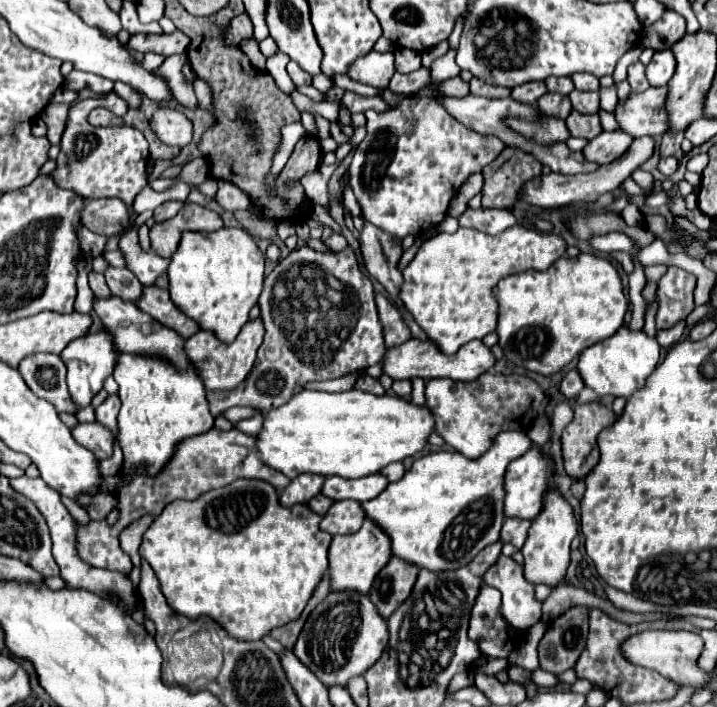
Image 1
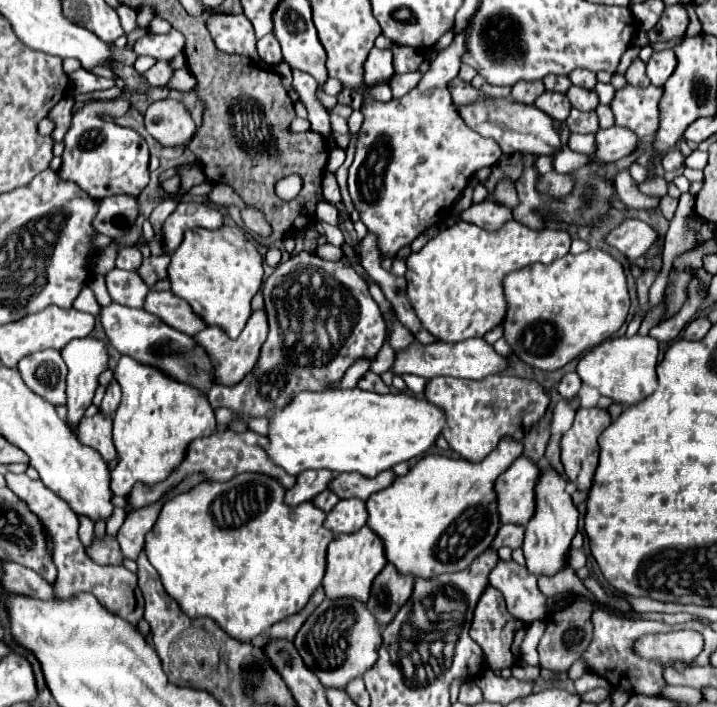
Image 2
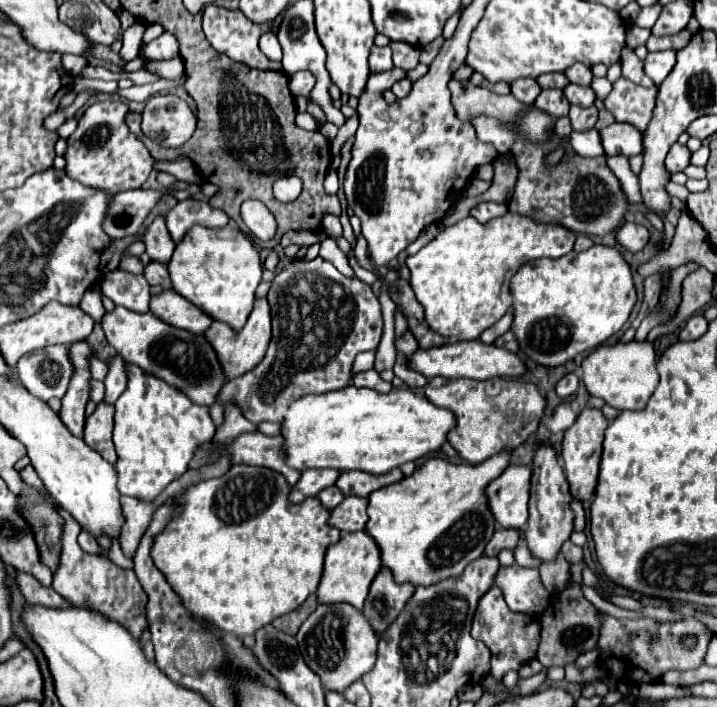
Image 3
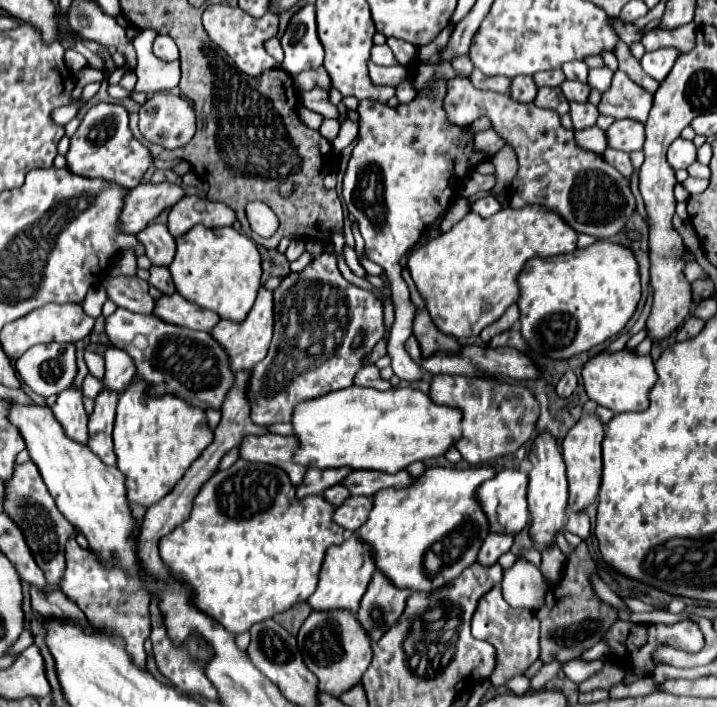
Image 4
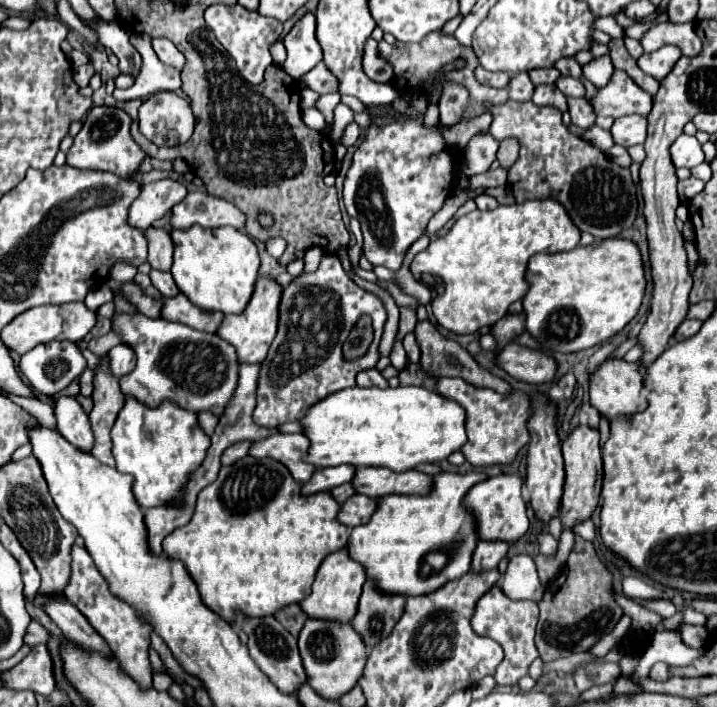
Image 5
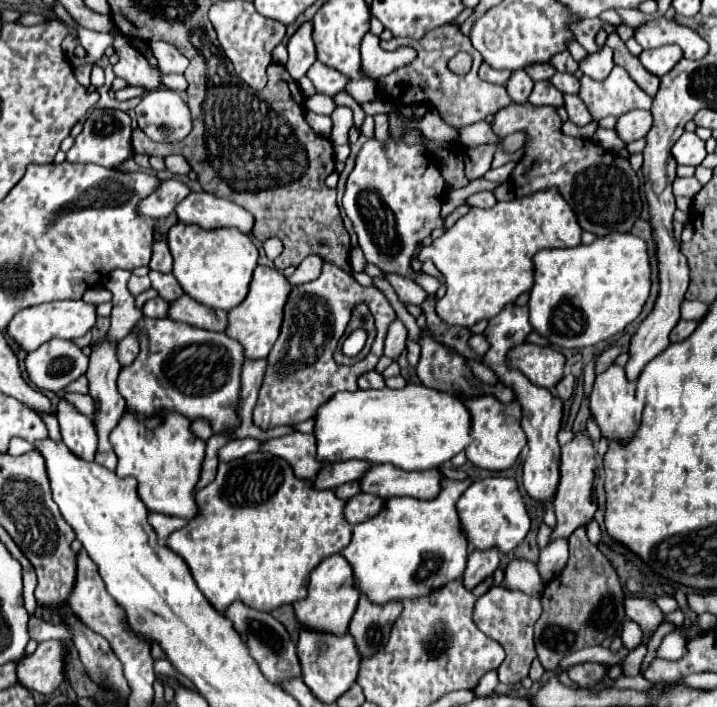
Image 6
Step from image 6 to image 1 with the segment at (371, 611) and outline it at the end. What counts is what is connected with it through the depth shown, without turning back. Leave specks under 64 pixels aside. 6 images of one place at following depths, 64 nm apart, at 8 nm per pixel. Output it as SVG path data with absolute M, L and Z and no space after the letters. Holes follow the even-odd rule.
M392 558L378 574L370 590L370 600L384 620L388 620L390 614L410 596L416 576L418 568L412 564L406 566L400 558Z

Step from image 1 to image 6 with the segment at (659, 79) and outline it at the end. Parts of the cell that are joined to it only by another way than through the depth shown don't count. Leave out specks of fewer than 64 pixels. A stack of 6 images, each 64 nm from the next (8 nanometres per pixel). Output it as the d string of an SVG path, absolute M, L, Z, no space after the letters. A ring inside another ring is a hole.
M660 46L660 48L652 48L652 50L644 50L640 54L640 62L644 64L644 68L656 76L664 76L668 70L672 70L676 66L676 62L684 56L680 46Z

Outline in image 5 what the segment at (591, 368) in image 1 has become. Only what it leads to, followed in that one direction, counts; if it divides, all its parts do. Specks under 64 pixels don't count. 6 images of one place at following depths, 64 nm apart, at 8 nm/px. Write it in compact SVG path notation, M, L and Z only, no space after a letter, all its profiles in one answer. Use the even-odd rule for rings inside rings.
M606 360L600 364L596 374L590 378L590 404L604 416L608 422L612 422L618 416L632 416L646 408L646 402L642 402L640 390L642 390L642 368L638 362L628 364L624 360Z

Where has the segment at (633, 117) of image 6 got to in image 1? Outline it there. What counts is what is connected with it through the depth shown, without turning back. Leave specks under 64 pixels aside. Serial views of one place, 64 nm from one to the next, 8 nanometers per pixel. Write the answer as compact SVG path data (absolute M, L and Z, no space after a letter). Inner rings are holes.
M624 130L602 132L596 138L592 138L592 142L588 142L588 146L584 148L584 156L586 160L596 162L596 164L610 164L612 160L620 158L622 152L630 148L632 140L634 138L626 134Z

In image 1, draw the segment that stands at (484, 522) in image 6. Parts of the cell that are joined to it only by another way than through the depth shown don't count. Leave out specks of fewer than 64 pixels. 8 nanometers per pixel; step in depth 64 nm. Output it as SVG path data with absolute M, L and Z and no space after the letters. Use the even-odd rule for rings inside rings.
M530 448L526 454L512 460L504 474L504 490L506 490L504 518L534 520L542 510L542 496L550 486L550 474L552 474L552 460L546 454L538 452L536 448Z

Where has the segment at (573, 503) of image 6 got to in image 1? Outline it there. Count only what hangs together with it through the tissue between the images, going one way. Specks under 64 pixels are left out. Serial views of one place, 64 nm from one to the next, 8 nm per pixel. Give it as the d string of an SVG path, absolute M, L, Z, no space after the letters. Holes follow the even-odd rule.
M600 402L576 404L574 418L562 432L564 468L572 480L584 480L598 464L598 434L614 424L614 412Z

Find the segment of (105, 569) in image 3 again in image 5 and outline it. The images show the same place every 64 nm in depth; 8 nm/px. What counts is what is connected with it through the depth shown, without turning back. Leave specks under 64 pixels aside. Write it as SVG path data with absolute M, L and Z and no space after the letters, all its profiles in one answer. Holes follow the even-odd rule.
M72 546L72 576L64 590L64 596L70 602L74 602L74 606L78 606L78 610L82 610L82 614L86 616L90 626L94 626L94 630L108 642L108 646L112 648L116 658L122 662L122 668L126 670L126 674L130 674L130 678L134 678L134 682L138 682L138 686L152 686L152 668L150 668L150 660L148 660L150 626L146 626L146 624L142 626L142 622L138 622L134 610L126 602L122 602L120 598L114 598L110 594L108 584L96 570L90 554L80 546Z

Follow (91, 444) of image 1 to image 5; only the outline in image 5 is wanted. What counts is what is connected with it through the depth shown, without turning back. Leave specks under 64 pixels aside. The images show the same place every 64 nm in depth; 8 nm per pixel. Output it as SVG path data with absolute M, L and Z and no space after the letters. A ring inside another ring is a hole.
M102 356L100 366L94 368L92 400L94 400L94 408L90 412L90 424L92 424L94 438L96 438L92 456L98 458L102 464L114 468L110 430L112 430L126 398L118 386L118 378L110 370L108 356Z

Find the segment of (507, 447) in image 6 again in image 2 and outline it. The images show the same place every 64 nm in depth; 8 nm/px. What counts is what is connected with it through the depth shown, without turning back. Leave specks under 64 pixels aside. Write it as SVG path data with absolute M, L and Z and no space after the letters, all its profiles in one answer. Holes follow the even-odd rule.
M494 374L480 382L460 378L434 378L426 384L426 400L446 412L442 436L468 462L484 460L502 438L522 438L544 416L550 398L536 380Z

